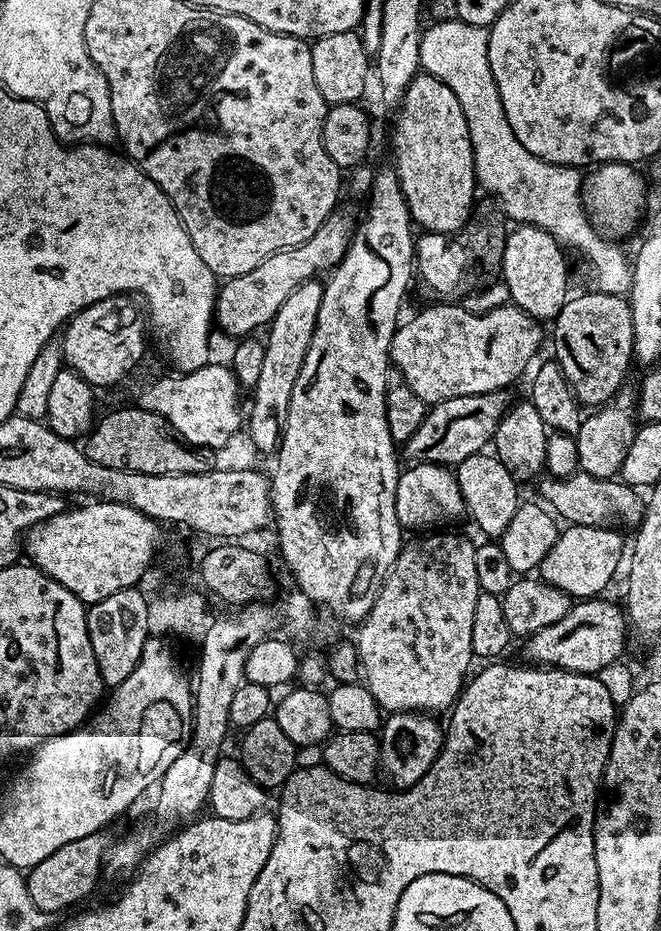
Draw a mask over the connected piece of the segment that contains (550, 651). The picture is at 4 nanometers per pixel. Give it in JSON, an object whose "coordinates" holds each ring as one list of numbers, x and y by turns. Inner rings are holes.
{"coordinates":[[584,598,573,603,572,608,566,614,566,618,554,622,554,626,546,626,546,630,538,630,538,634,527,637,523,641,523,659,532,666,546,668,561,668,567,672,581,672,587,676,598,674,606,666,617,663,624,652,624,647,630,644,629,622,625,615,625,609,618,603,611,604,605,598]]}

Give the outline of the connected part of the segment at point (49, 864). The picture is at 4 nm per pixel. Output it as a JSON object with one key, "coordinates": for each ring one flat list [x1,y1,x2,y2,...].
{"coordinates":[[101,830,86,838,78,838,78,842,66,842,66,846,54,850,50,858,42,858,38,866,27,869,28,893,40,912,51,914,63,908,72,908,95,890,96,883,105,871,105,856,110,847,108,834]]}

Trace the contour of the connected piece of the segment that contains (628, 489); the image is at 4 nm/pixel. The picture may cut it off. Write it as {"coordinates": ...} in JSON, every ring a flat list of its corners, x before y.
{"coordinates":[[577,472,572,476,565,477,543,477,544,479,538,486,541,496,544,501,558,516,559,514,565,519,568,524,580,526,616,526,619,525,619,520,626,526,631,528,637,527,642,521,645,509,645,501,637,495,637,489,633,486,625,484,623,481,616,478,600,478,588,475,584,472]]}

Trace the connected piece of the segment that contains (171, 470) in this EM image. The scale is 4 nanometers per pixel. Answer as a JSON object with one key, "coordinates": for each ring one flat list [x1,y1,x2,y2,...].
{"coordinates":[[138,406,138,408,116,408,113,412,106,413,104,417,101,415,99,419,95,421,94,427,91,429,87,440,87,444,84,444,84,451,87,458,92,462,97,463,99,466,110,467,113,470,130,471,148,475,190,475,206,474,213,469,213,457,209,455,207,451,201,450,190,444,185,444,184,441,173,432,171,426,166,422,166,418,162,418,158,413,152,413,145,406]]}

